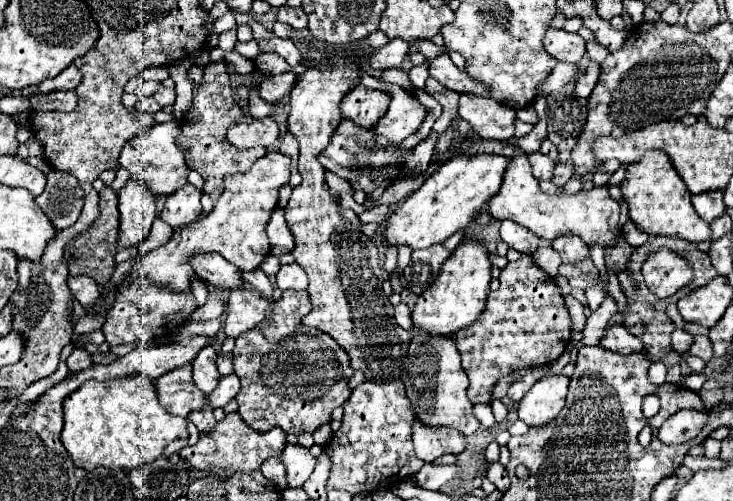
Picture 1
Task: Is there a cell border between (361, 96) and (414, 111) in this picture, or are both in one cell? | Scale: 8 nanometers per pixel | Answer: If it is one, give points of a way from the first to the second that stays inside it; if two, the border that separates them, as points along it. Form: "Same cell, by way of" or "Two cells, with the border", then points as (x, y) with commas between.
Two cells, with the border (359, 84), (368, 89), (390, 92), (391, 102), (388, 111), (383, 115), (382, 119), (379, 119), (376, 126), (373, 127)

